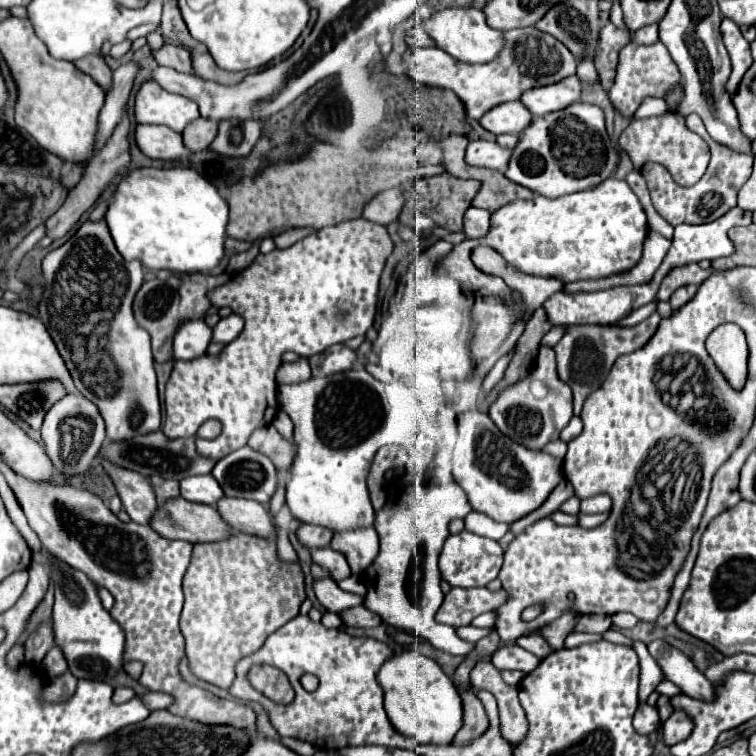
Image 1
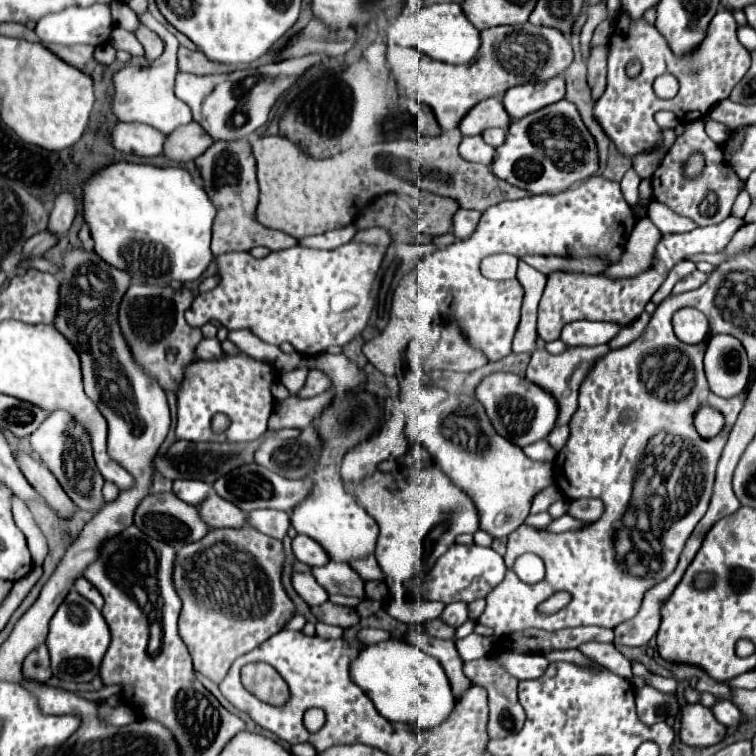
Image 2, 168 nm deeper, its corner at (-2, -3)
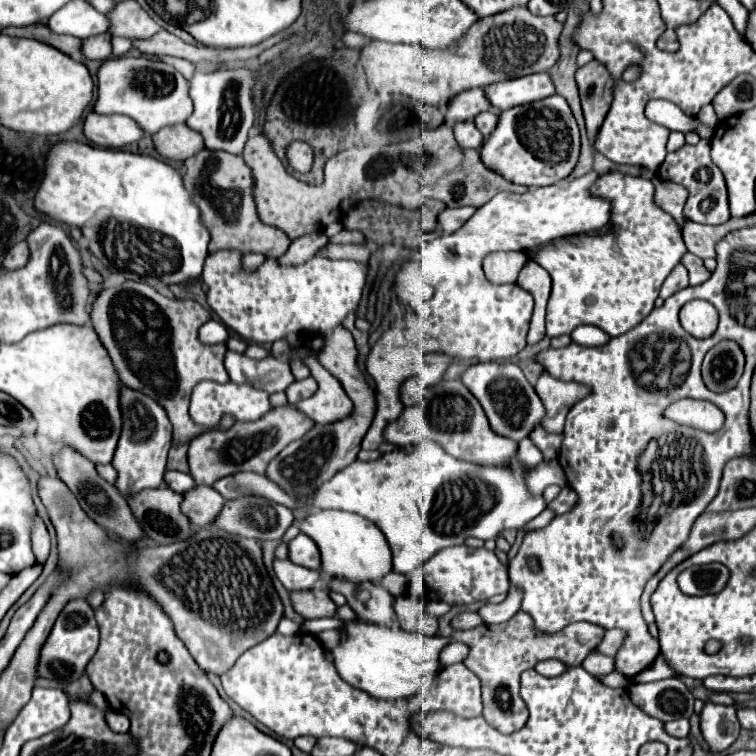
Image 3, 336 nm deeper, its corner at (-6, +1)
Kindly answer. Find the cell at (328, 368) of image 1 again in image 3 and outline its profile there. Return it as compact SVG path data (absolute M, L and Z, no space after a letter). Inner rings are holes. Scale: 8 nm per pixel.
M308 376L308 378L304 378L304 380L294 382L294 384L286 390L286 396L288 396L288 402L294 404L296 400L310 398L316 390L318 390L318 382L316 382L312 376Z

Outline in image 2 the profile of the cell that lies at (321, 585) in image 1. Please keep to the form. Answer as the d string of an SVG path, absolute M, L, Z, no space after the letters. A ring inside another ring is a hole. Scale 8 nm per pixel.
M294 572L292 586L308 606L318 606L318 604L324 604L328 600L326 590L314 580L314 576L310 572L302 572L302 574Z

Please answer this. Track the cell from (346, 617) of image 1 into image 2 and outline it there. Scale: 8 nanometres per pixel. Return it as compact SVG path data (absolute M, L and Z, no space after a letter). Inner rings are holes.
M330 600L326 604L320 604L320 606L310 608L310 610L316 616L316 620L324 622L324 624L334 624L334 626L348 628L348 626L354 626L354 624L360 622L360 618L358 618L354 608L344 608L344 606L332 604Z

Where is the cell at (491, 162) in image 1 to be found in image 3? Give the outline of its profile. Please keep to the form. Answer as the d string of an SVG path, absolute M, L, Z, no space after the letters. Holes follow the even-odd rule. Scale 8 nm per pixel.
M456 122L454 124L454 136L456 142L462 148L474 148L480 150L484 144L484 136L480 134L480 130L474 126L474 122Z

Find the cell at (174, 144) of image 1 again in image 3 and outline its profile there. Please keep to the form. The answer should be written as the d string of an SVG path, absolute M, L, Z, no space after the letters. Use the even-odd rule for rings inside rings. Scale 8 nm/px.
M96 112L86 116L84 134L104 148L124 148L144 138L144 130L130 116L102 116Z

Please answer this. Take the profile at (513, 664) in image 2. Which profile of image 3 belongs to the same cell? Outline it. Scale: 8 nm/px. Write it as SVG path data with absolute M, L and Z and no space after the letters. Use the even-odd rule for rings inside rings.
M542 660L534 666L534 670L542 676L560 676L560 672L564 672L564 664L560 660Z

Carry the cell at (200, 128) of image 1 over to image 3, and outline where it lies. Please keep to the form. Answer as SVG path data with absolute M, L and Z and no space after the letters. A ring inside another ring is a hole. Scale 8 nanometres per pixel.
M188 124L162 128L152 136L152 140L160 156L168 160L178 160L178 162L184 162L186 158L204 150L202 134L194 132Z

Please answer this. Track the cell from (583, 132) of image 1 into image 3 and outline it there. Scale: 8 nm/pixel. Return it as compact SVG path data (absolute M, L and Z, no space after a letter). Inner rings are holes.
M554 94L532 104L504 110L496 132L484 140L480 156L490 170L514 184L550 186L568 178L576 168L580 158L580 130L568 102L560 94Z

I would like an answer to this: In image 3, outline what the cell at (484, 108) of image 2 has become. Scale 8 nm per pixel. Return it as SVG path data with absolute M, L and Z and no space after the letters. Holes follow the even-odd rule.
M472 88L468 92L462 92L460 96L456 96L456 100L452 100L452 104L448 104L446 116L450 120L456 120L456 122L470 122L478 114L482 114L482 112L492 112L492 114L500 116L502 110L500 108L494 108L490 104L490 100L486 98L484 90Z

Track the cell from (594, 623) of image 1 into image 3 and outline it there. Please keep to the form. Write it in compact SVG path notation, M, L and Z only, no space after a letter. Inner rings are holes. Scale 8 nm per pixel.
M516 612L504 624L482 624L474 630L456 630L452 640L470 646L470 654L464 666L472 670L482 680L482 700L484 700L484 720L502 734L512 734L520 730L528 720L528 708L520 696L520 674L534 668L536 662L556 658L564 664L582 664L586 654L600 644L604 628L590 622L568 624L556 634L538 632L534 620L526 612Z

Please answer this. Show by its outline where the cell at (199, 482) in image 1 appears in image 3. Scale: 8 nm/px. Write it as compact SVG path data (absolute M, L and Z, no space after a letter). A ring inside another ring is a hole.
M172 470L172 472L166 472L164 482L166 482L168 488L172 488L174 492L180 492L180 494L186 494L186 492L190 492L190 490L196 486L196 482L192 480L190 474L174 472L174 470Z

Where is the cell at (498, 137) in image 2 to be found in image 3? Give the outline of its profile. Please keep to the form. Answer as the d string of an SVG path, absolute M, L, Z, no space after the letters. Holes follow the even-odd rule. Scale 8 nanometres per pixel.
M484 112L484 114L476 116L474 124L476 124L476 128L488 138L488 136L496 130L496 126L498 126L498 116L496 116L496 114L490 114L490 112Z

